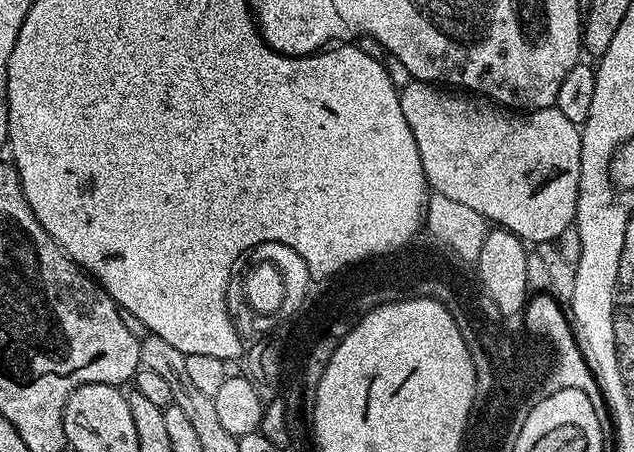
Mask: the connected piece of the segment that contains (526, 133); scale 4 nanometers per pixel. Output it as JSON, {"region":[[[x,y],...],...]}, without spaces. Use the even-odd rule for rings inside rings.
{"region":[[[410,79],[407,82],[398,95],[400,111],[404,111],[408,127],[412,127],[425,180],[434,193],[448,195],[448,199],[464,203],[472,207],[472,211],[480,211],[487,222],[507,229],[527,243],[557,242],[558,236],[574,225],[580,191],[582,135],[579,126],[568,123],[568,119],[553,107],[517,113],[478,95],[458,91],[453,97],[450,94],[453,92],[429,81]]]}

